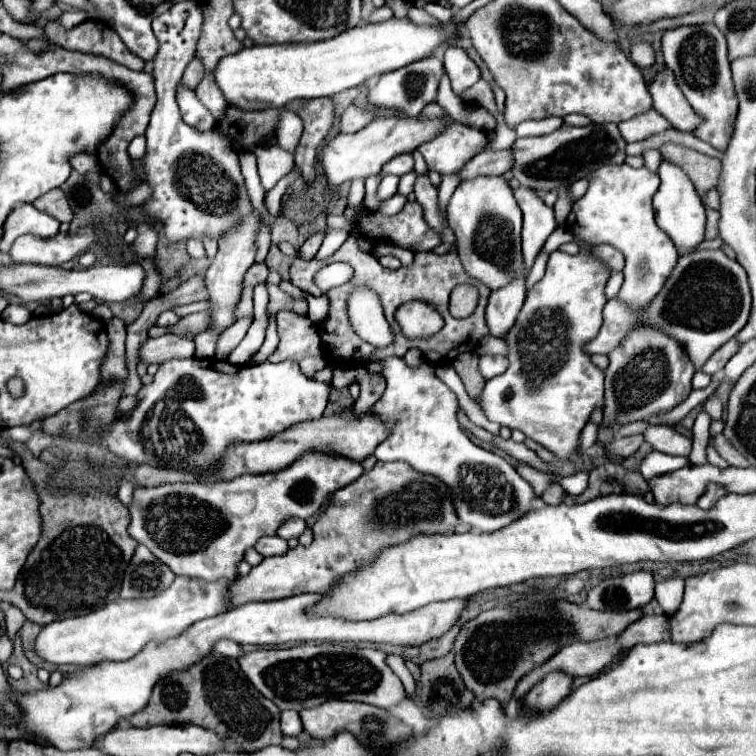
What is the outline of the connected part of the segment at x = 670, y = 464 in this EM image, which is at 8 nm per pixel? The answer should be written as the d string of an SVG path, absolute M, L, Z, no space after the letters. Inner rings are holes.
M652 452L650 456L646 456L642 460L642 466L640 466L640 474L644 476L646 482L650 482L652 478L656 476L662 476L670 470L680 470L684 466L688 466L688 458L684 456L668 456L668 454L660 454L660 452Z

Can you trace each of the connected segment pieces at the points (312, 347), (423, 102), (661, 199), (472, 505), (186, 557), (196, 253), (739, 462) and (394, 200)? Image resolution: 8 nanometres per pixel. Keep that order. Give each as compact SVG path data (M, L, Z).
M282 310L278 312L276 324L282 344L282 360L296 360L308 378L328 364L322 350L322 340L310 318Z
M428 56L424 60L418 60L416 64L408 64L404 68L398 68L396 72L386 72L384 76L380 76L378 84L370 88L368 102L372 108L396 108L410 116L418 116L430 102L436 100L442 76L444 76L442 60L438 60L436 56Z
M662 160L658 168L658 176L660 176L660 188L652 200L656 212L656 224L672 238L680 254L690 252L694 246L698 246L704 240L704 224L706 224L704 206L694 190L692 180L678 164L670 160Z
M368 356L362 364L382 364L386 378L386 394L374 404L374 412L392 420L392 434L374 450L378 462L408 462L416 472L436 476L452 488L452 504L460 522L476 532L496 532L512 520L540 506L534 488L498 454L476 446L456 420L456 394L434 374L434 368L424 362L416 368L406 366L402 358Z
M308 452L298 458L286 470L274 474L252 476L244 474L230 482L220 484L162 484L156 488L136 488L134 500L130 504L132 522L128 526L128 534L144 544L158 560L168 564L176 576L200 578L200 580L234 580L238 576L238 562L244 560L244 552L256 544L262 536L274 536L280 524L288 518L308 520L312 514L320 510L330 492L340 490L360 478L362 464L352 462L340 456L328 456L318 452Z
M190 238L190 240L186 242L186 250L188 250L188 256L192 256L192 258L204 258L204 256L206 256L200 238Z
M722 434L712 436L712 446L716 448L716 452L718 452L730 466L740 466L740 468L746 468L746 466L748 466L748 462L744 462L744 456L740 456L740 452L738 452Z
M394 194L392 198L388 198L388 200L384 200L384 202L380 204L378 212L382 212L382 214L396 214L404 204L406 204L406 196Z

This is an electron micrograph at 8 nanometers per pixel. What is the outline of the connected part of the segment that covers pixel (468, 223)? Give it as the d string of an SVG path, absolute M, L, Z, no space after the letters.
M476 176L472 180L462 180L448 202L448 226L456 236L456 252L468 276L484 282L488 288L500 288L508 284L514 276L522 272L522 252L520 252L520 228L522 212L514 200L510 184L502 176Z

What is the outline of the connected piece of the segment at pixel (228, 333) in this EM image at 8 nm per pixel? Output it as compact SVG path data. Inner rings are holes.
M246 317L238 320L236 323L227 328L220 335L217 342L215 358L218 360L226 360L229 354L244 338L252 322L253 317Z

